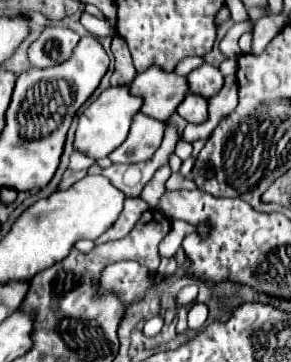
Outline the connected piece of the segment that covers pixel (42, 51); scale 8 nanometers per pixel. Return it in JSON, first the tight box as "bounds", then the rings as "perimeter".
{"bounds":[29,27,79,67],"perimeter":[[[47,27],[39,39],[29,47],[29,61],[33,67],[53,67],[67,61],[79,43],[79,35],[67,27]]]}

